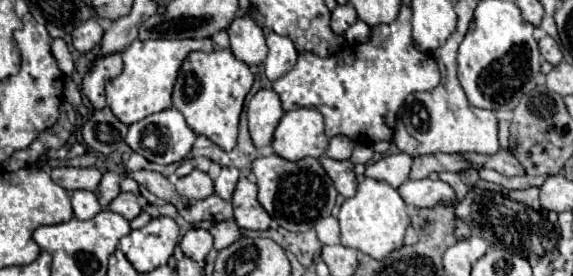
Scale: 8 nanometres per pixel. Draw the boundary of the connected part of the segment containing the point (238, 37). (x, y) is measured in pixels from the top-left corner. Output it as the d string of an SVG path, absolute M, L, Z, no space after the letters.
M238 17L226 29L230 35L232 53L248 65L260 65L266 59L268 47L264 29L252 17Z

